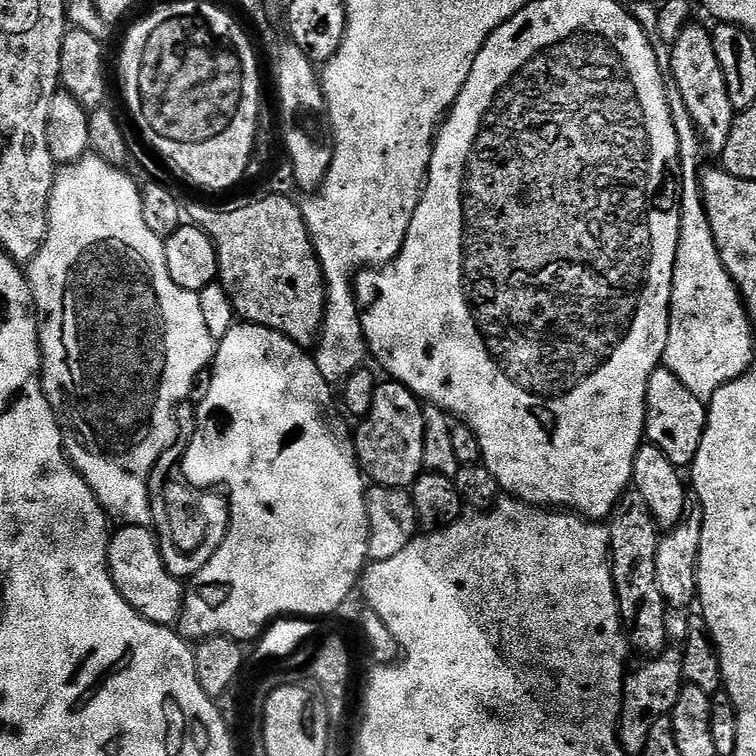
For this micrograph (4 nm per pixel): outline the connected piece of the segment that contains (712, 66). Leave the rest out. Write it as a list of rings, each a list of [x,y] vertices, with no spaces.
[[[696,23],[685,24],[671,41],[670,80],[682,94],[686,110],[690,110],[690,118],[700,134],[703,147],[707,151],[709,148],[712,154],[718,154],[726,146],[726,138],[730,138],[730,126],[737,109],[730,102],[730,94],[726,94],[726,78],[722,74],[722,66],[718,66],[718,54],[714,54],[712,33]]]

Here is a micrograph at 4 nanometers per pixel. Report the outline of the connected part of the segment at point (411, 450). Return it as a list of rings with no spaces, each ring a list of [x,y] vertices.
[[[395,382],[381,383],[374,394],[374,402],[370,406],[368,415],[359,421],[360,429],[355,429],[356,459],[361,469],[373,485],[381,484],[387,488],[411,489],[412,483],[420,473],[425,471],[422,458],[424,445],[424,408],[416,395],[404,384]]]

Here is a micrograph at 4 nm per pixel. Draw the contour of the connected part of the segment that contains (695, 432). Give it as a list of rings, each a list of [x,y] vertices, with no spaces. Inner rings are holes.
[[[661,366],[654,374],[650,374],[644,419],[646,440],[647,443],[658,446],[658,450],[662,450],[662,454],[666,454],[666,458],[670,458],[676,468],[691,469],[698,454],[698,446],[702,446],[702,434],[706,430],[707,421],[705,401],[695,397],[668,368]]]

